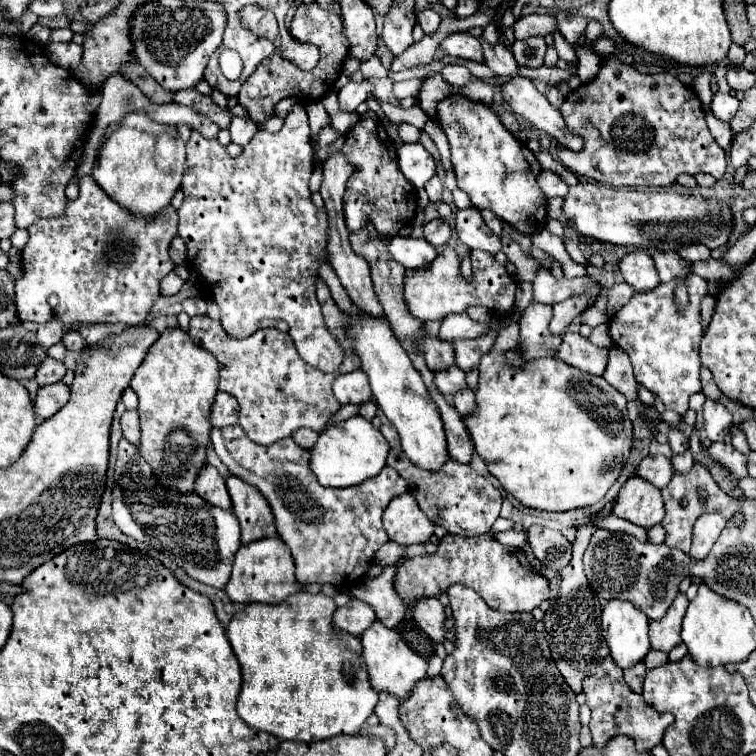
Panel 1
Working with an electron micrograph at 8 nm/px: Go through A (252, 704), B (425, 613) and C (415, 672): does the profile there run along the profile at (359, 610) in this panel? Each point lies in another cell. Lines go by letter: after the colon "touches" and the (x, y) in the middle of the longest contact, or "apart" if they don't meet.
A: touches (341, 630)
B: apart
C: touches (368, 628)

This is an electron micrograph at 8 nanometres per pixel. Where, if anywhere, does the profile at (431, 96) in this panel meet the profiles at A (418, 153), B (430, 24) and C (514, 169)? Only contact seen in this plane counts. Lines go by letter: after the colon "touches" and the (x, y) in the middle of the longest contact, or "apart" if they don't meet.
A: apart
B: apart
C: touches (436, 104)

